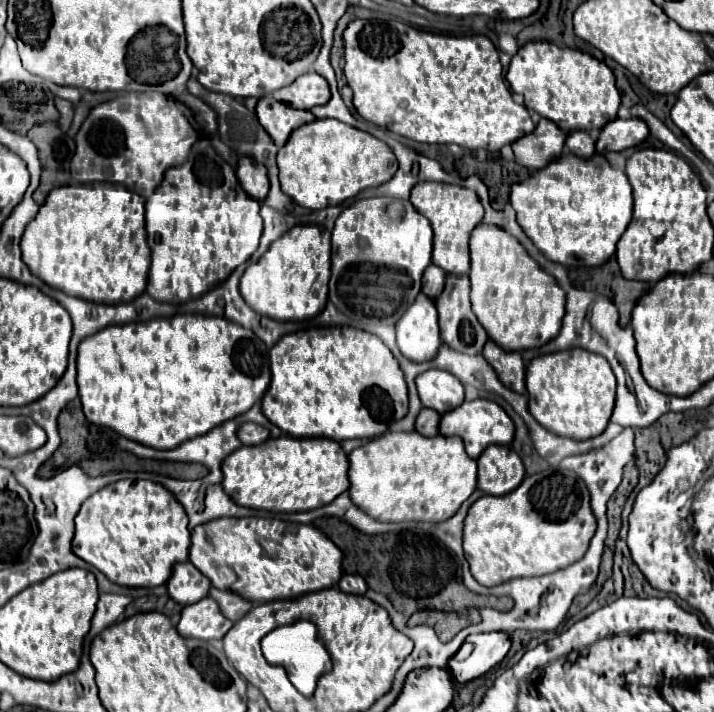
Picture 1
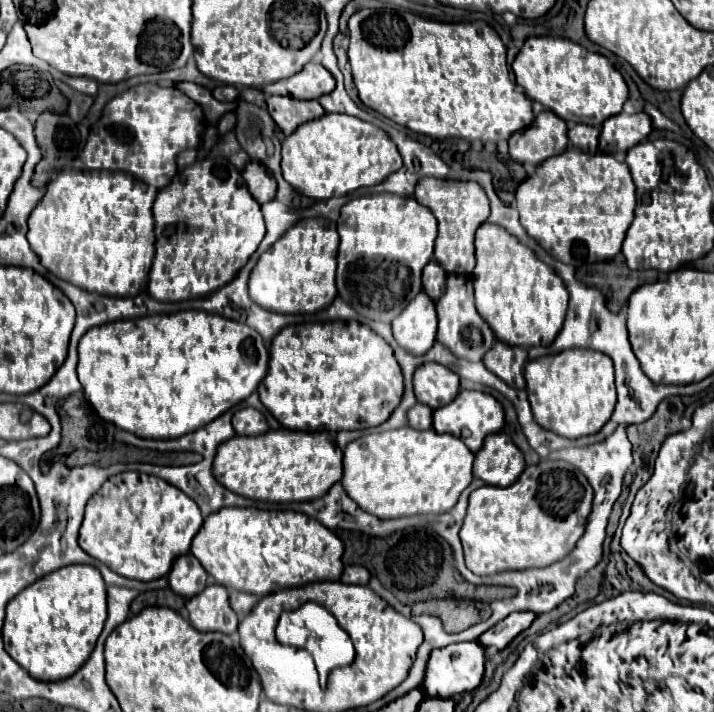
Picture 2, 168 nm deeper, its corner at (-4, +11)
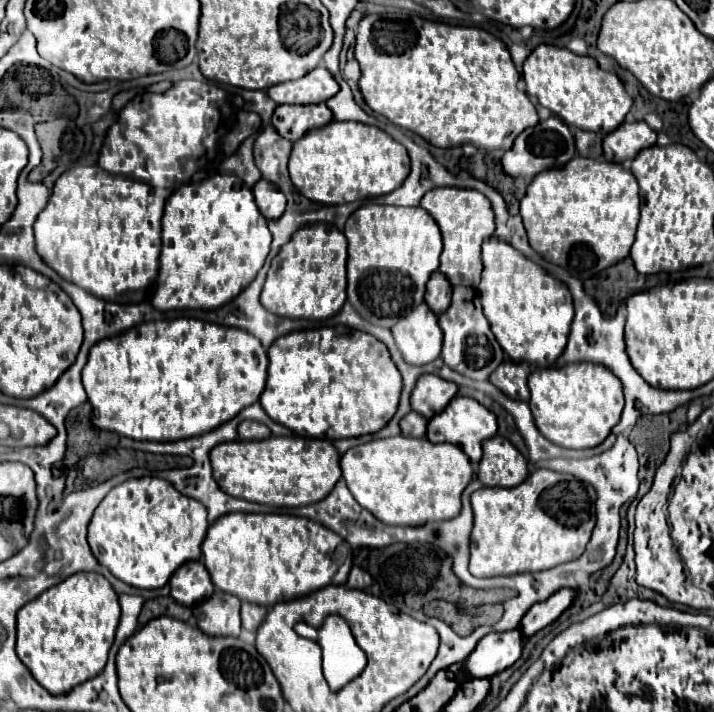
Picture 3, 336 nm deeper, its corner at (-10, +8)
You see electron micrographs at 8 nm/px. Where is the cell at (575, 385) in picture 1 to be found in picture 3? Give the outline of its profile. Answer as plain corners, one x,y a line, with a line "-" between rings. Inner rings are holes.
582,361
574,365
570,363
560,369
536,369
528,377
528,387
532,393
530,409
536,419
536,427
548,441
560,447
596,447
610,435
624,409
620,379
600,363

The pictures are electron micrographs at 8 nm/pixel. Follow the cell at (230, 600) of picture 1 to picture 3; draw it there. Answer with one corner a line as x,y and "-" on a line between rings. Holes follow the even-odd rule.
242,601
242,627
248,631
256,631
256,627
262,623
266,613
268,613
268,607
250,603
250,601

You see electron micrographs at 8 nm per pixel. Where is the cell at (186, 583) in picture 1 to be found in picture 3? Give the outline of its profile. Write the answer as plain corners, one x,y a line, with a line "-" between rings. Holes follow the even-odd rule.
190,561
178,567
170,579
172,597
186,607
196,607
204,603
214,593
214,585
202,561

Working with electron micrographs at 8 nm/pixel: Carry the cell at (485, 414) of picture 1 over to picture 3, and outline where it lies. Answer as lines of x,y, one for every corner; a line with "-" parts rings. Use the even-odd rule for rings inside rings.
454,397
450,405
442,413
438,413
434,419
430,419
428,423
428,439
432,443
454,443
474,463
478,463
478,459
482,457
482,443
494,437
496,431
498,431
496,415
472,397

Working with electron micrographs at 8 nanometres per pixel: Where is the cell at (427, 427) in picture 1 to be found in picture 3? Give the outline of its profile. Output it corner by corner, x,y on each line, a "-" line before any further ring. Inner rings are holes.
410,411
402,421
402,435
414,435
414,437
424,437
426,435
426,419
422,415
418,415
416,411

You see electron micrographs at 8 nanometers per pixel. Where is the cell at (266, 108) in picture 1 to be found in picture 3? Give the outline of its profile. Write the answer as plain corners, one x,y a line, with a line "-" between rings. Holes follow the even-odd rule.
278,105
274,109
272,125
288,141
298,141
310,129
324,127
332,121
332,111
324,105

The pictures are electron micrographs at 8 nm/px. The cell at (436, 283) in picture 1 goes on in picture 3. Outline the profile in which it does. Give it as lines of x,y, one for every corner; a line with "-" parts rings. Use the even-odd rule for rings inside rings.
434,271
430,275
428,285
426,285
426,297
424,297
424,301
430,305
430,309
436,315
440,315
450,305
450,295
452,295
450,281
440,271

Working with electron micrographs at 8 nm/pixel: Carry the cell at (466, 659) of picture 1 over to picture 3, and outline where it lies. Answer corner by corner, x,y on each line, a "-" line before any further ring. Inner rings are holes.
556,591
554,595
550,595
550,599
530,607
530,611
522,617
522,623
518,625
522,635
530,637
542,627
546,627
548,623
552,623
566,607
570,607
570,603
574,601
574,595
576,591

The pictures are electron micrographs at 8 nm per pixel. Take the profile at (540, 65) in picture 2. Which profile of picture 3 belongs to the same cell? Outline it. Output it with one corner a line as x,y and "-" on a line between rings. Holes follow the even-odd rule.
538,45
524,61
522,73
526,81
526,91
536,97
542,107
548,107
566,125
584,131
608,135
624,121
626,113
632,107
630,95
614,73
604,71
596,59
576,55
566,47

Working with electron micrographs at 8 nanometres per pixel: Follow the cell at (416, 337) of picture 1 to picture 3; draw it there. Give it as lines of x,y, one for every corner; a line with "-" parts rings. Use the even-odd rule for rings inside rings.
426,303
418,305
406,319
400,319
392,327
392,335
404,359
412,365
426,365
440,355
442,329

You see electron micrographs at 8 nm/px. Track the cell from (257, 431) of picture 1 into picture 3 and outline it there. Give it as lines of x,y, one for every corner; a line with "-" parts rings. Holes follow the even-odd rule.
246,419
246,421
242,421
240,427
238,427
238,435
240,435
240,439
266,439
266,437
270,437
272,433
270,433
270,429
268,429
264,423

